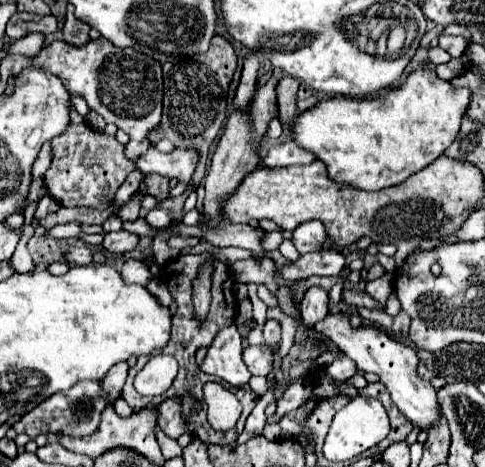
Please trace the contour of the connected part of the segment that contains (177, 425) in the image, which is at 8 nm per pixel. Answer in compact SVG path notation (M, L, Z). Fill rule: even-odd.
M167 398L163 404L157 406L159 414L159 428L169 436L169 438L179 438L187 426L181 416L181 398Z

